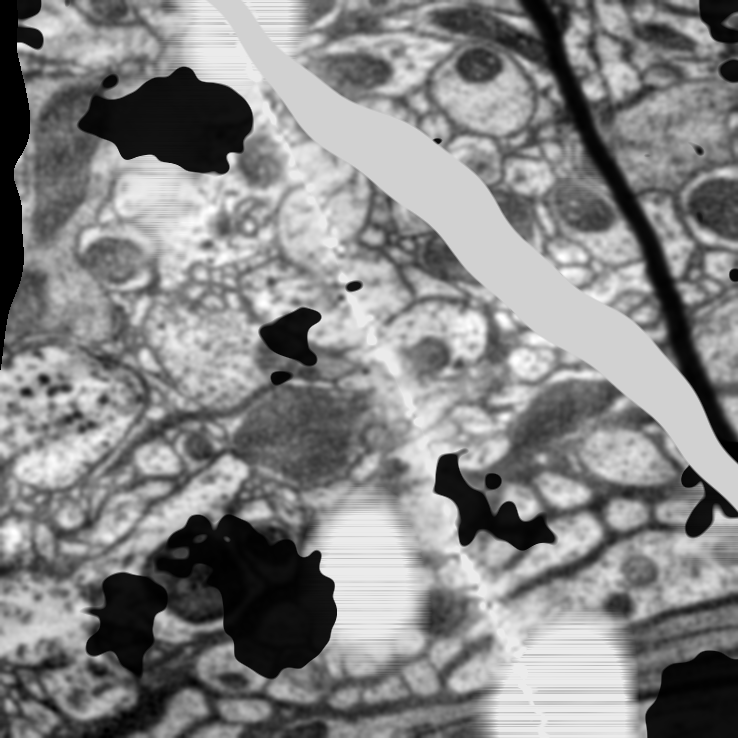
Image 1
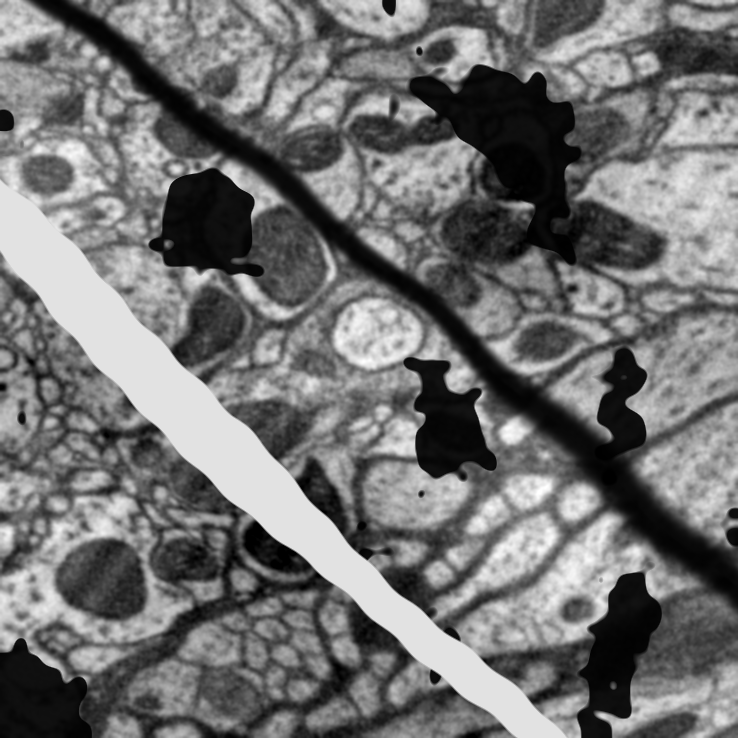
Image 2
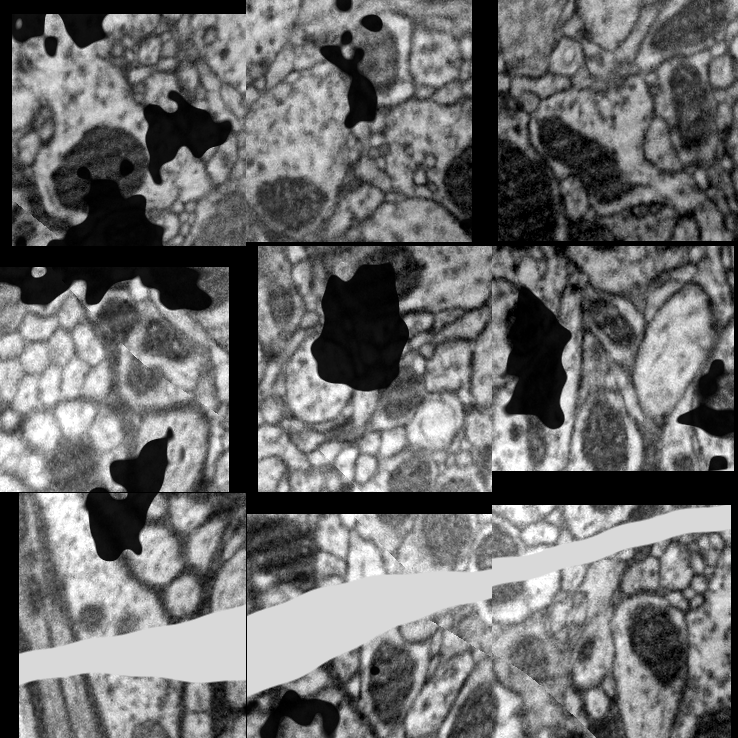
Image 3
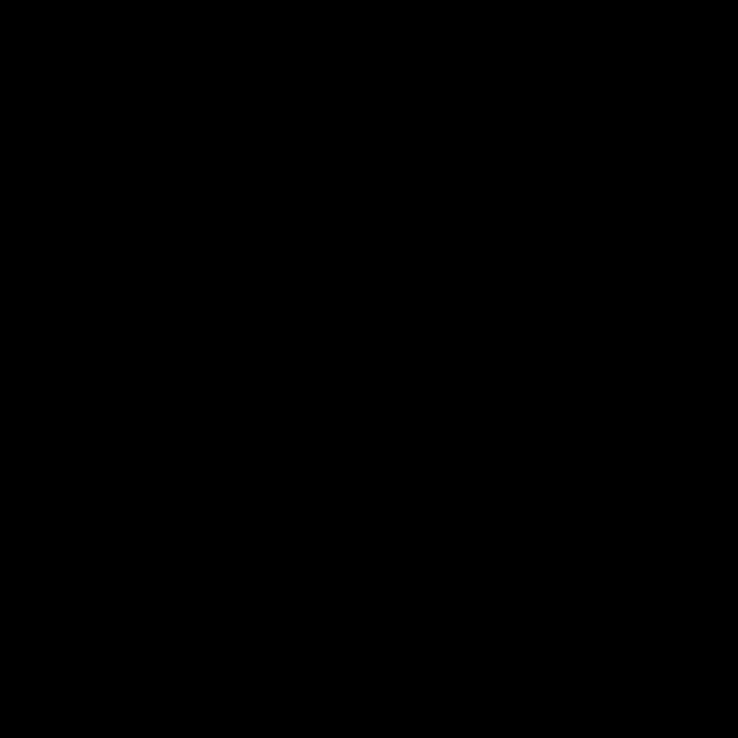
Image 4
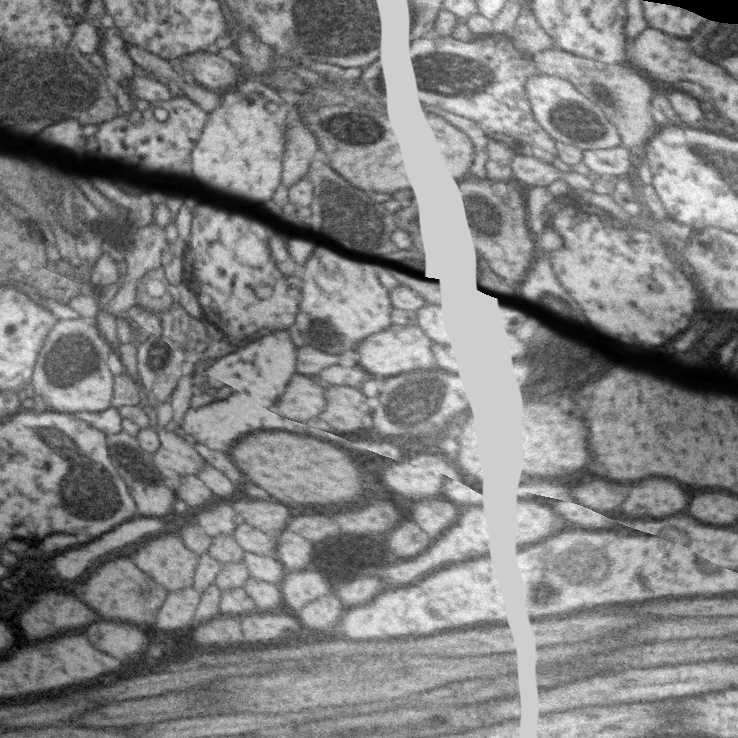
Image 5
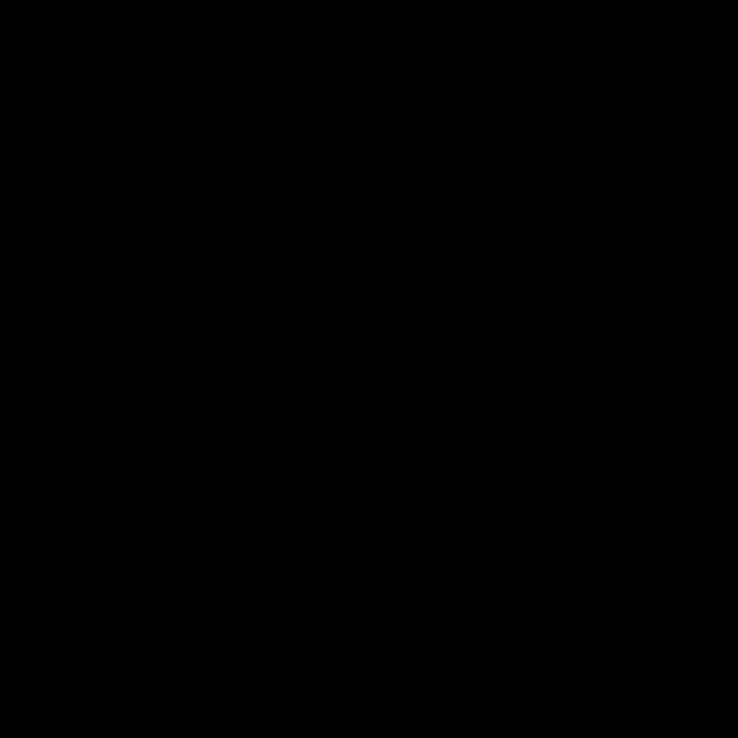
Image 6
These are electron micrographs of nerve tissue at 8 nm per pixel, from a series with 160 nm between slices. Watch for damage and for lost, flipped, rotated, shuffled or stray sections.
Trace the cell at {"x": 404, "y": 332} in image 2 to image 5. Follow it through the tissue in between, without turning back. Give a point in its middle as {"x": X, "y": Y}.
{"x": 342, "y": 304}

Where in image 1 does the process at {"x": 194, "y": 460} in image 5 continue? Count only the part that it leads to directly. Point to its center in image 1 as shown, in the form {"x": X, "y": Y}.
{"x": 321, "y": 502}

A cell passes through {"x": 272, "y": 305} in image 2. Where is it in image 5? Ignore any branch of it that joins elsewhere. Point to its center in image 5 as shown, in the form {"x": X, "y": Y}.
{"x": 240, "y": 156}

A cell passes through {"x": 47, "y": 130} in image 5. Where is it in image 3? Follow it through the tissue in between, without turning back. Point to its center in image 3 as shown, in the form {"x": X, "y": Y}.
{"x": 436, "y": 59}

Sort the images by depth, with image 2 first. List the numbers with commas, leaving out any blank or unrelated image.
2, 3, 1, 5

